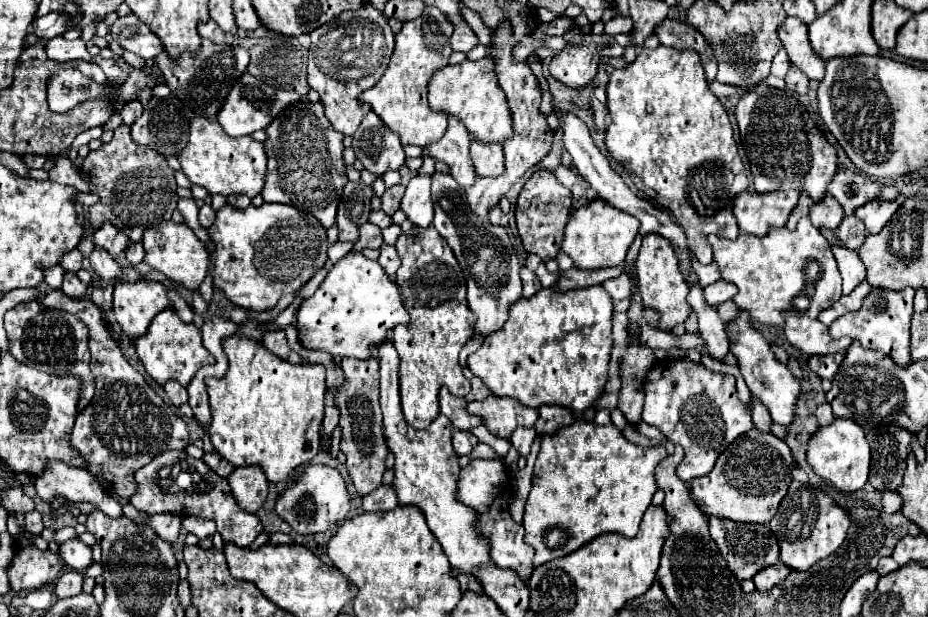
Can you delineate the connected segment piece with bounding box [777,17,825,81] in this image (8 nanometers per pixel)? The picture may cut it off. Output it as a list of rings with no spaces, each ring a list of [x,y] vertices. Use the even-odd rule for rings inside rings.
[[[787,17],[777,27],[777,35],[789,55],[789,61],[799,67],[809,79],[821,81],[825,73],[825,63],[817,61],[817,57],[813,57],[813,49],[809,49],[807,25],[803,21],[797,21],[795,17]]]

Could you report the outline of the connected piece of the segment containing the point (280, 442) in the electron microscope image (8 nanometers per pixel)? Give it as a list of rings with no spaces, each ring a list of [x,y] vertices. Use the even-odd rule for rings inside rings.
[[[231,335],[223,341],[229,357],[229,371],[223,379],[209,379],[207,393],[211,403],[209,437],[215,451],[235,467],[259,465],[267,481],[283,481],[297,465],[311,461],[321,449],[321,423],[325,409],[325,367],[323,365],[289,365],[273,357],[261,343],[243,335]]]

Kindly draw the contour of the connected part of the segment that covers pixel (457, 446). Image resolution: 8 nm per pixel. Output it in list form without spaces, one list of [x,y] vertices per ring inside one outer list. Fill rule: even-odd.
[[[453,431],[453,437],[451,437],[451,443],[453,443],[453,449],[457,455],[469,455],[475,445],[479,443],[477,437],[473,433],[465,433],[465,431]]]

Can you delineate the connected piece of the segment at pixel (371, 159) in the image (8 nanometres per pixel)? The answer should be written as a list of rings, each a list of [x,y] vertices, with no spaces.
[[[369,111],[361,121],[351,147],[363,167],[373,175],[383,175],[405,163],[405,153],[397,135],[389,133],[385,123],[373,111]]]

